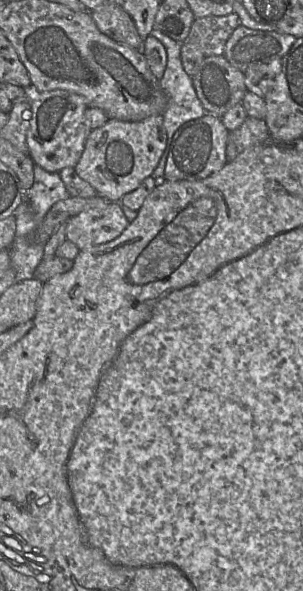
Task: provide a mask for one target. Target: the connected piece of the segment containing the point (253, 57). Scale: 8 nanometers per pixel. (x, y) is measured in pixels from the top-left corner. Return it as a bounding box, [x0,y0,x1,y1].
[224,24,279,73]

